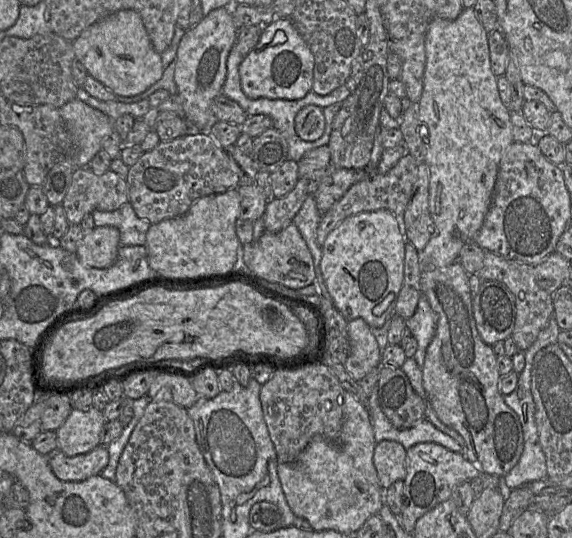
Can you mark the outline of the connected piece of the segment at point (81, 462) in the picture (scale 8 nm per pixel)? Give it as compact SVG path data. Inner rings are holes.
M98 446L86 454L67 457L54 452L49 457L50 468L57 479L63 482L82 482L100 475L109 462L108 446Z

